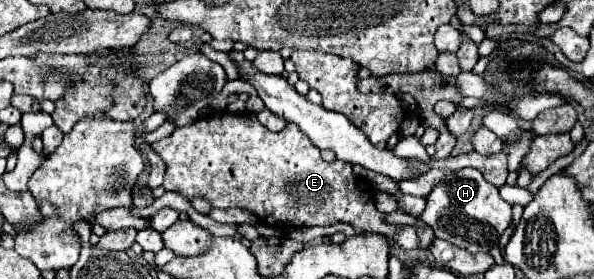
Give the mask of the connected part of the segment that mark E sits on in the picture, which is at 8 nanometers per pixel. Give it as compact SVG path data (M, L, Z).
M228 110L212 112L206 118L198 118L194 124L184 128L176 128L170 136L152 144L156 152L166 162L166 178L164 188L174 190L186 198L202 196L212 202L216 208L242 208L256 214L258 220L272 226L332 226L332 224L350 224L364 232L378 232L386 238L400 244L404 250L414 250L420 246L420 238L412 226L404 226L398 230L396 224L386 222L386 214L378 212L374 200L368 192L368 184L360 178L354 178L352 164L334 160L324 162L320 150L312 144L312 140L296 128L296 124L286 124L280 132L270 132L264 128L256 114L242 112L232 114Z

